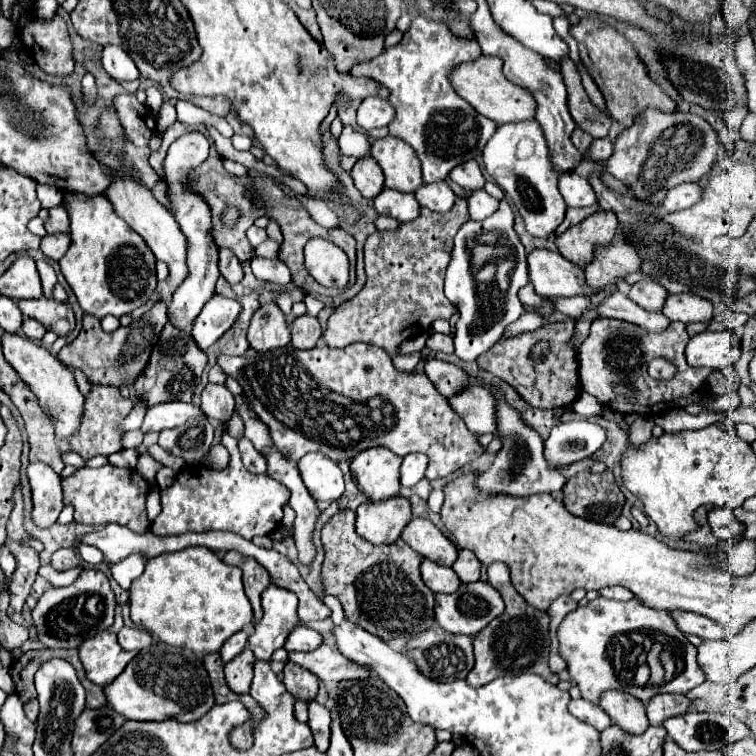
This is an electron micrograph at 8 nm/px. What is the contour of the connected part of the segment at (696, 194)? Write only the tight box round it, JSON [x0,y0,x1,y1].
[663,183,703,213]

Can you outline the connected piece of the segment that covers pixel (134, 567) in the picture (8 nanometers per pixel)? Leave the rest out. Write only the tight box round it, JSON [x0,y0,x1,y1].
[109,555,147,593]

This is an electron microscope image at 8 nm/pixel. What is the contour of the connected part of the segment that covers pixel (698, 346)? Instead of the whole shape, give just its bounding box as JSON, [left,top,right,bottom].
[685,331,741,371]

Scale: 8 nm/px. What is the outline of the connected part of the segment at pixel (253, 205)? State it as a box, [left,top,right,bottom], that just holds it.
[187,151,355,297]

